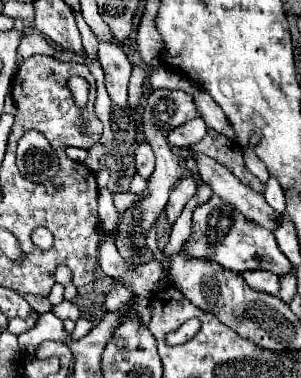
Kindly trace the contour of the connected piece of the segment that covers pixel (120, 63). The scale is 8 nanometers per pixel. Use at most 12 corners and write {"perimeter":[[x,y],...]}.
{"perimeter":[[99,43],[105,87],[117,107],[127,107],[131,63],[111,43]]}

